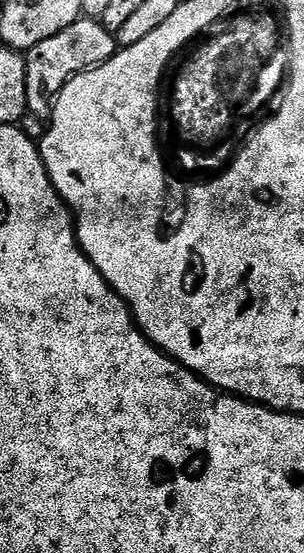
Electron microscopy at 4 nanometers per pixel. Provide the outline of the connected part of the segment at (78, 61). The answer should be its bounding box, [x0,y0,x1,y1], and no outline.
[24,16,118,119]

